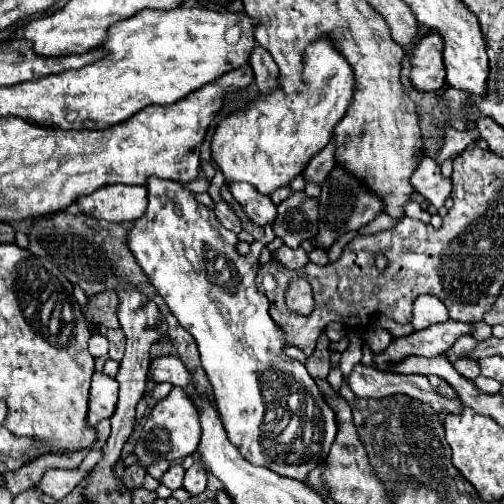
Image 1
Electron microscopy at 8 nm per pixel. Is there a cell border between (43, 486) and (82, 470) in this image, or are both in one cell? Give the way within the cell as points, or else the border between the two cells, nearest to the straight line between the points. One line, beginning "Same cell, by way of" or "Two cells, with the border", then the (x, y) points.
Same cell, by way of (63, 478)

